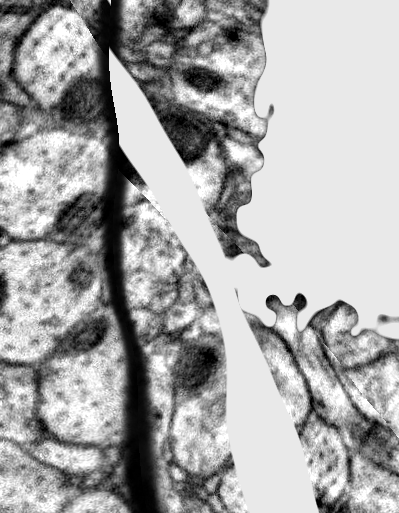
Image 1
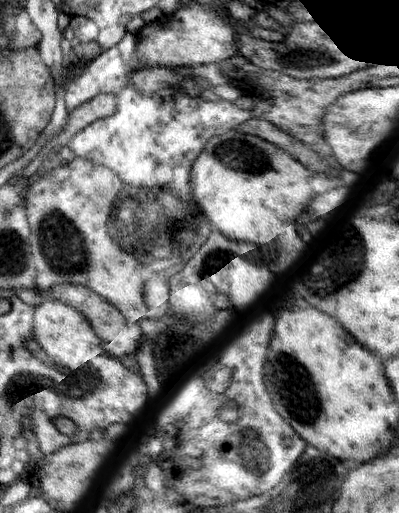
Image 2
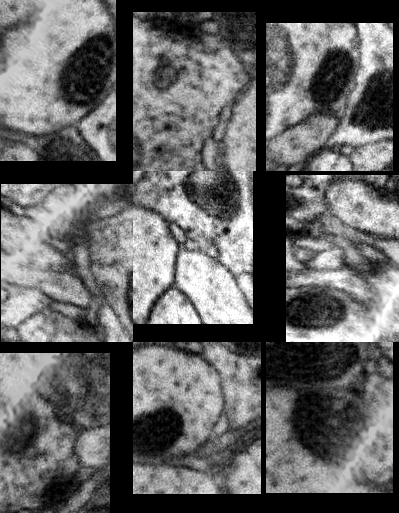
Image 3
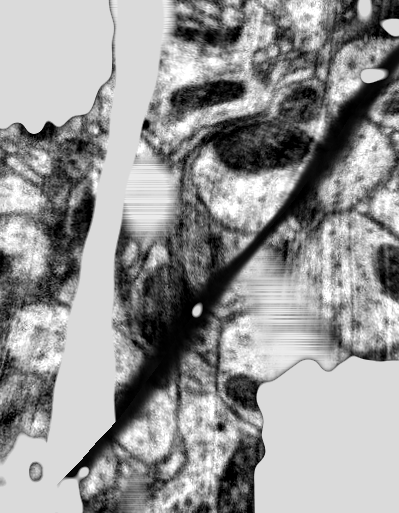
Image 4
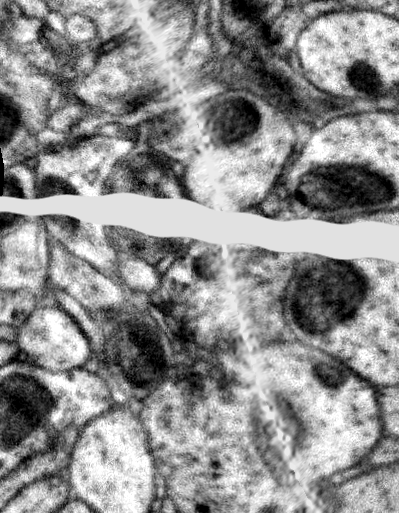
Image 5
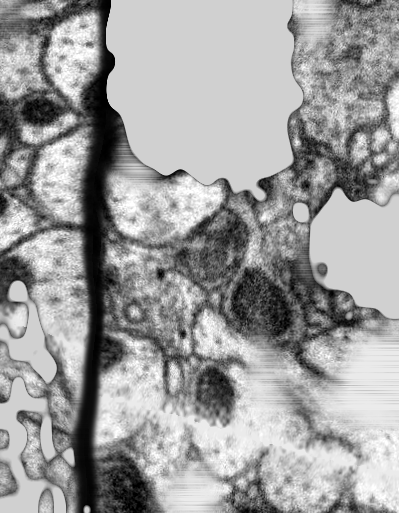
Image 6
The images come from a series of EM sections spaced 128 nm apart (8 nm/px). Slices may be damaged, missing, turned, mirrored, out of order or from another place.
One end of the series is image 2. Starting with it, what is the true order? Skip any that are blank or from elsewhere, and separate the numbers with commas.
2, 3, 5, 1, 4, 6

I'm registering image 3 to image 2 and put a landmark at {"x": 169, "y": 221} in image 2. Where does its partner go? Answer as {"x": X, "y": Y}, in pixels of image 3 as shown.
{"x": 73, "y": 378}

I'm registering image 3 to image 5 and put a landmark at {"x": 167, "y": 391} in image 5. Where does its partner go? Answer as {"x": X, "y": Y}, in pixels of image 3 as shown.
{"x": 222, "y": 40}

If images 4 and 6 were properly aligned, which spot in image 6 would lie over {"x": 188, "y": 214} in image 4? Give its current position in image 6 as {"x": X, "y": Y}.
{"x": 230, "y": 220}

